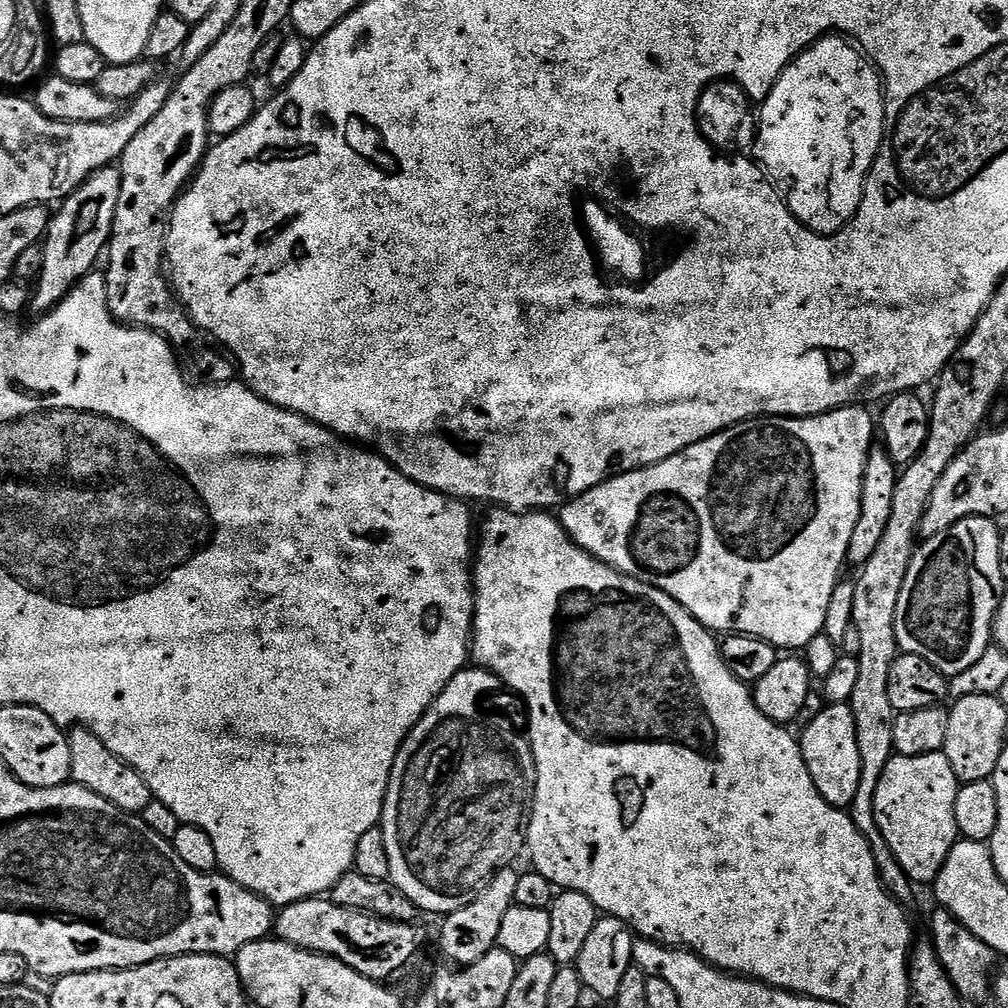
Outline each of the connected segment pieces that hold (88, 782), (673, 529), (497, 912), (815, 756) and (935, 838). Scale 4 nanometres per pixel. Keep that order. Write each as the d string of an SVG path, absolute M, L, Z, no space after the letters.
M73 727L67 737L70 746L71 783L81 784L86 790L98 794L98 798L106 798L106 802L118 806L123 812L144 813L154 797L150 786L142 782L142 774L138 774L136 768L131 768L126 762L122 762L122 758L110 754L110 750L102 746L102 738L95 736L88 728Z
M849 406L847 408L835 408L832 412L823 412L820 416L762 416L754 420L744 420L740 424L730 426L713 436L707 436L702 442L694 442L694 446L686 446L678 454L666 458L657 464L651 464L645 468L639 468L633 472L623 472L621 476L613 476L610 480L605 480L603 484L594 486L588 492L583 492L580 496L574 496L567 504L559 509L558 519L560 524L568 531L568 536L579 548L586 550L594 558L598 558L602 563L608 564L614 570L626 574L630 578L638 578L674 598L679 604L686 609L693 618L705 628L716 634L731 634L740 632L744 636L757 636L766 642L770 642L778 650L784 648L796 648L803 650L810 640L816 635L823 633L824 623L826 622L826 606L830 606L830 594L834 594L834 586L841 579L840 571L846 568L848 558L848 547L850 546L850 537L854 535L854 526L858 526L858 514L860 513L860 499L862 498L862 478L866 470L868 461L868 452L872 449L874 437L872 437L872 416L867 412L864 406Z
M512 866L501 868L499 874L492 879L490 886L470 902L470 906L462 906L462 910L447 913L443 917L444 925L440 928L440 948L444 951L445 961L456 966L473 964L478 958L486 958L491 948L496 947L498 929L502 927L502 918L516 903L514 894L518 887L520 872Z
M828 704L824 709L809 722L804 728L804 733L799 733L800 749L802 750L802 758L806 762L806 770L810 770L810 778L814 778L814 786L818 786L818 794L822 794L822 798L826 798L826 802L830 802L841 810L847 809L854 802L854 794L858 794L858 782L862 774L862 762L858 758L858 734L854 730L854 714L848 704Z
M943 752L925 756L897 756L886 766L874 794L874 818L886 846L898 858L913 885L931 885L942 870L960 831L954 822L954 798L960 784Z

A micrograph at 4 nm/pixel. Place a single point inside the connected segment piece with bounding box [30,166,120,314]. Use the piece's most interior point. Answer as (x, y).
(76, 237)

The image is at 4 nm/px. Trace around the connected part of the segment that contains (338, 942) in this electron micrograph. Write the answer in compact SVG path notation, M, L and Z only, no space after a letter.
M330 898L285 904L274 916L275 939L285 940L307 952L338 958L338 962L346 962L350 970L358 970L358 974L377 982L388 982L395 972L402 971L415 958L416 951L424 944L424 932L416 927L420 926L383 920L368 912L338 906Z

